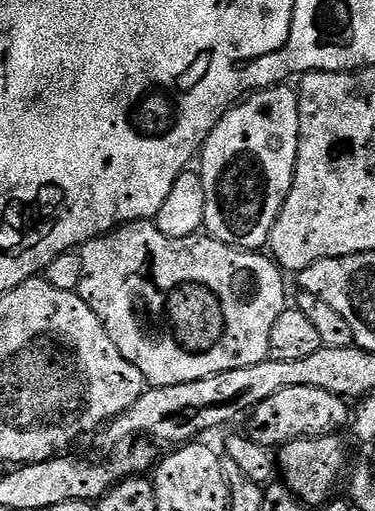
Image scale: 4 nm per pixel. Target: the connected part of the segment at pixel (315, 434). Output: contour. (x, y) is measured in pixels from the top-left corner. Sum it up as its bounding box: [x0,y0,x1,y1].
[243,385,351,449]

